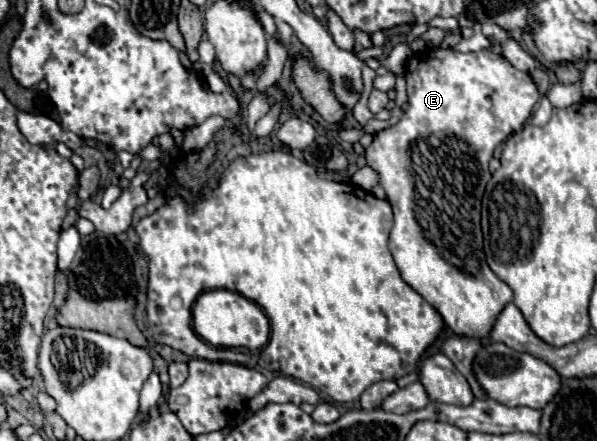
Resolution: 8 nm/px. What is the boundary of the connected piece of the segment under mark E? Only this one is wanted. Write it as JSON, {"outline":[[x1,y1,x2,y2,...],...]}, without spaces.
{"outline":[[436,48,436,50,430,50,422,56,412,56,410,62,408,62,408,68,406,68,406,84,408,84,408,110,406,110,404,118,396,126,388,128,388,130,382,130,382,132,376,132,372,144,364,150,366,152,366,162,380,174,380,182,382,182,382,188,386,190,386,198,390,200,390,204,394,208,394,226,390,230,388,248,392,252,392,258,394,258,404,282,410,288,414,288,426,302,430,302,442,314,446,326,454,334,464,334,464,336,470,336,470,338,476,338,476,340,488,340,498,314,504,310,504,306,508,302,512,302,512,296,514,296,510,286,504,284,496,274,490,272,490,266,486,264,486,254,484,254,484,248,482,248,480,208,482,208,484,188,490,180,488,162,494,156,494,150,500,142,504,142,512,132,522,130,524,122,532,114,534,104,540,100,540,92,538,92,538,88,536,88,536,84,534,84,534,80,530,78,528,72,518,74,518,70,504,56,494,54,492,50,486,50,486,48,480,50,480,52,468,52,468,54,462,54,462,52,456,52,456,50]]}

